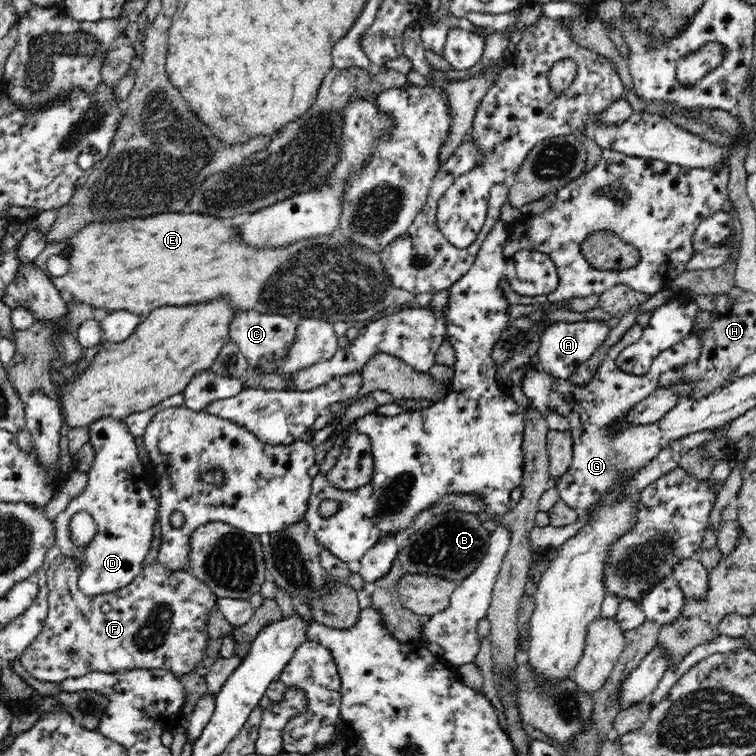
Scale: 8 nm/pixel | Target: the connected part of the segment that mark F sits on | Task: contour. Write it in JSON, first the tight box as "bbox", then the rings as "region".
{"bbox":[20,556,216,684],"region":[[[57,556],[50,564],[47,570],[47,590],[49,596],[47,601],[49,604],[49,611],[45,622],[43,623],[42,632],[34,638],[34,640],[28,645],[26,650],[20,654],[20,662],[24,665],[24,668],[29,672],[32,678],[41,680],[42,682],[56,682],[60,684],[67,678],[80,678],[88,672],[94,672],[99,670],[100,672],[118,672],[118,670],[132,670],[138,668],[146,669],[166,669],[175,674],[188,674],[194,670],[194,666],[198,662],[204,660],[204,648],[206,648],[206,642],[208,642],[208,635],[206,635],[206,618],[208,618],[208,610],[216,607],[216,596],[210,591],[209,586],[198,580],[190,571],[170,571],[164,569],[158,561],[155,561],[150,566],[144,567],[141,573],[136,578],[124,586],[121,590],[116,590],[110,594],[102,594],[98,596],[87,596],[83,594],[77,587],[78,580],[78,559],[72,559],[66,556]]]}

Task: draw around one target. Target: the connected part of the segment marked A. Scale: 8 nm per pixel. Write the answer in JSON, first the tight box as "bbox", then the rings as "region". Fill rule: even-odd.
{"bbox":[538,320,611,379],"region":[[[604,320],[581,322],[556,322],[543,330],[538,348],[539,366],[557,379],[569,379],[579,366],[601,350],[611,330],[611,323]]]}

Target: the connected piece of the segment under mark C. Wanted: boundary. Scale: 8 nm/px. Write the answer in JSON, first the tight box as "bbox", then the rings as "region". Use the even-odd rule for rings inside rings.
{"bbox":[230,310,297,366],"region":[[[256,310],[240,311],[230,324],[230,337],[238,346],[249,366],[258,366],[260,359],[276,360],[285,356],[295,340],[297,324],[288,320],[286,315],[265,314]]]}

